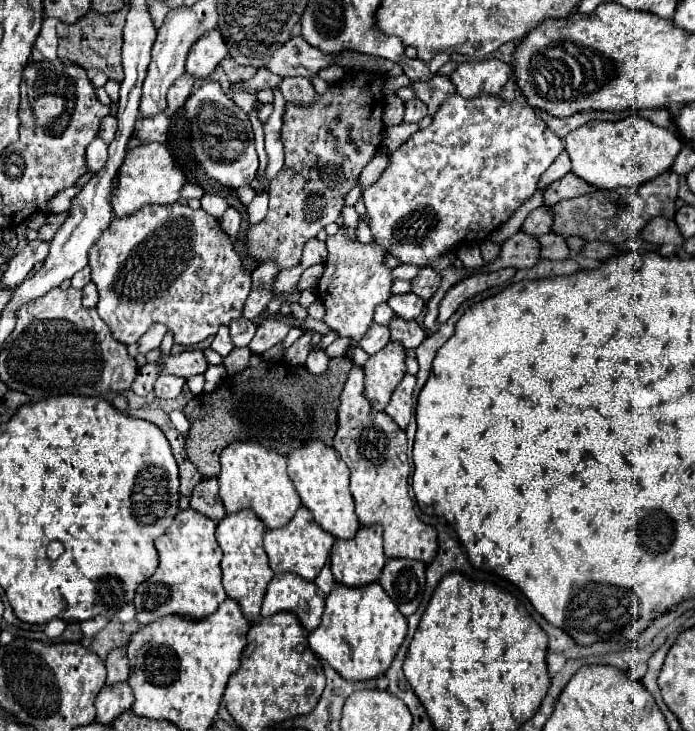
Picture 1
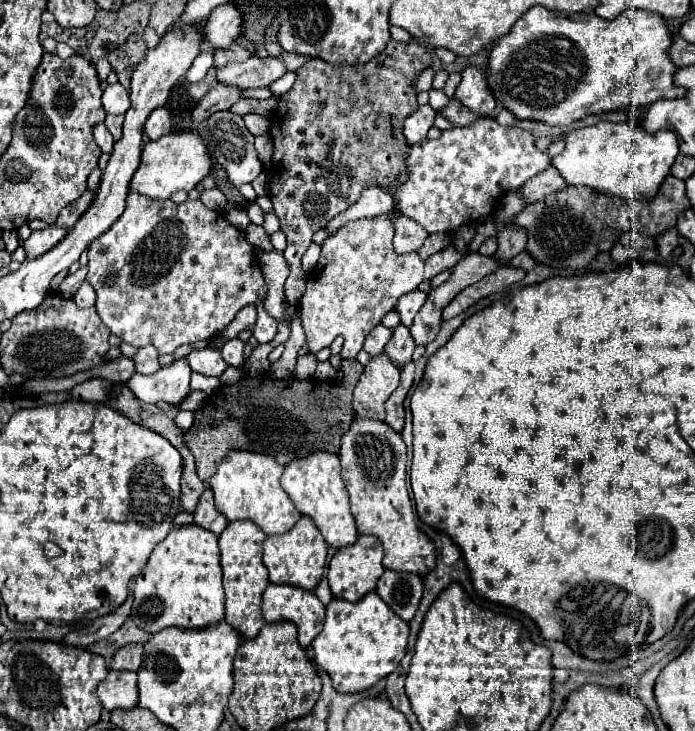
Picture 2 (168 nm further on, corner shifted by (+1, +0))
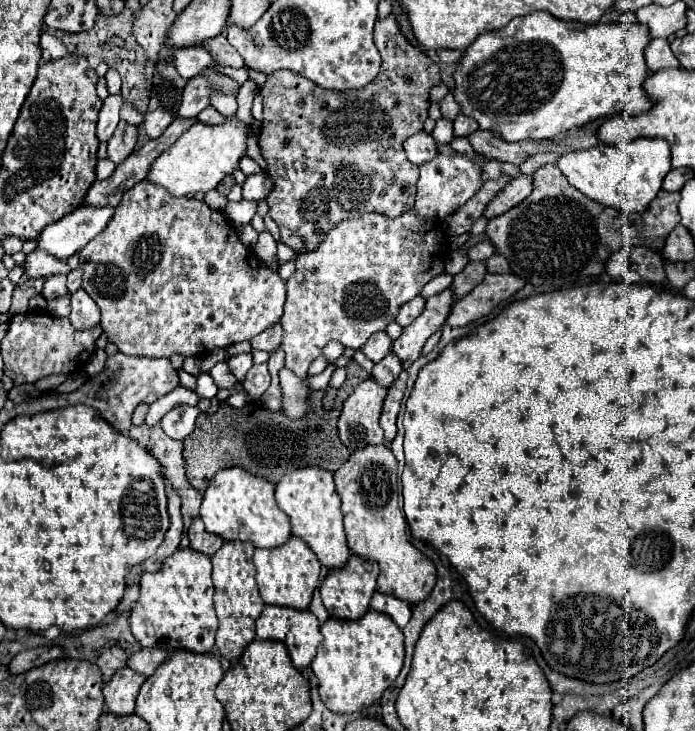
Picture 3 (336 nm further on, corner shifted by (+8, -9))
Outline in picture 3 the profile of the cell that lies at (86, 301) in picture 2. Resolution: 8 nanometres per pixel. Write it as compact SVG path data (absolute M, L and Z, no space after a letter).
M79 290L79 292L71 294L69 320L77 330L89 330L93 326L99 326L99 322L101 322L99 308L85 290Z

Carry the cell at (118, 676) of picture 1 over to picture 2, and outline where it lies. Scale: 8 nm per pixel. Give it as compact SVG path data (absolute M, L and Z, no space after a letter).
M126 645L118 649L118 653L112 657L110 669L114 671L138 671L142 663L142 645Z

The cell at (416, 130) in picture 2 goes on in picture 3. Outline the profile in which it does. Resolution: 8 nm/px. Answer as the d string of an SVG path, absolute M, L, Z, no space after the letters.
M417 132L415 136L407 138L403 146L405 146L407 158L417 166L423 166L423 162L431 162L431 158L437 156L437 144L427 132Z

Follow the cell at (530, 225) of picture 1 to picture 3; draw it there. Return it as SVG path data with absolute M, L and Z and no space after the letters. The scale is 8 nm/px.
M469 262L453 280L451 290L453 290L453 300L459 300L463 296L467 296L487 274L485 262Z

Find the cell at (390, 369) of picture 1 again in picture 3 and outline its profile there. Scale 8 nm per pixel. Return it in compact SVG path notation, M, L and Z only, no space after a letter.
M369 378L361 382L343 402L337 428L339 440L343 446L349 448L349 452L369 444L385 444L383 430L379 426L385 394L387 390L381 388L373 378Z

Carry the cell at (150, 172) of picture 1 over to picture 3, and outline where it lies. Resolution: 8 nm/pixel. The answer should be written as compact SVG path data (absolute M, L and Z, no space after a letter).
M233 114L227 116L223 124L211 126L205 122L195 122L185 134L181 134L171 148L167 148L151 166L147 180L163 186L173 196L187 196L195 192L215 190L217 184L239 168L239 160L247 156L247 126Z

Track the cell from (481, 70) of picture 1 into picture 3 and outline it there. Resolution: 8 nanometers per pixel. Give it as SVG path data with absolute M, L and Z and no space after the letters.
M459 114L457 118L455 118L455 122L453 122L453 134L455 136L467 136L467 134L473 134L475 130L477 130L479 126L477 126L477 122L473 122L473 118L469 118L469 116L465 116L465 114Z

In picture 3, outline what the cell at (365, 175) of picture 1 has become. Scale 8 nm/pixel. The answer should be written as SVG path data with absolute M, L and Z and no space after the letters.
M273 324L267 330L263 330L261 334L257 334L255 338L251 338L251 346L253 346L253 350L275 352L277 348L281 348L281 340L283 340L283 328L281 328L281 324Z

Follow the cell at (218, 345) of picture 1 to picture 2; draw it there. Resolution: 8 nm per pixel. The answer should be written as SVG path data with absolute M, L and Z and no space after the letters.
M238 337L228 339L228 341L222 345L220 353L222 353L222 359L224 359L228 365L240 367L240 365L242 365L242 355L244 355L244 343L242 343Z

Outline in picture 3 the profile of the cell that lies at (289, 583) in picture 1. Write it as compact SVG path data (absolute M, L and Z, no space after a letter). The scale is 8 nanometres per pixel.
M265 606L263 614L257 618L257 638L261 640L277 640L283 642L293 666L297 670L311 664L315 658L315 650L321 644L323 636L319 632L319 620L309 610L293 610L293 608L281 608L281 606Z

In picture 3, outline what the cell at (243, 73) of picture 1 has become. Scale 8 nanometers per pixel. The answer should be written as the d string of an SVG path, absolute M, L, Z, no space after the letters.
M225 34L209 38L207 42L203 42L203 46L207 46L207 50L215 56L215 62L223 62L223 64L229 64L233 68L243 68L245 66L241 54L229 44Z

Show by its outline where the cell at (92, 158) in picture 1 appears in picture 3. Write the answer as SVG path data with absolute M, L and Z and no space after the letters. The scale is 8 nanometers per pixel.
M109 94L103 102L103 108L99 112L99 122L97 122L97 136L99 140L109 140L117 122L119 122L119 108L123 104L121 94Z

